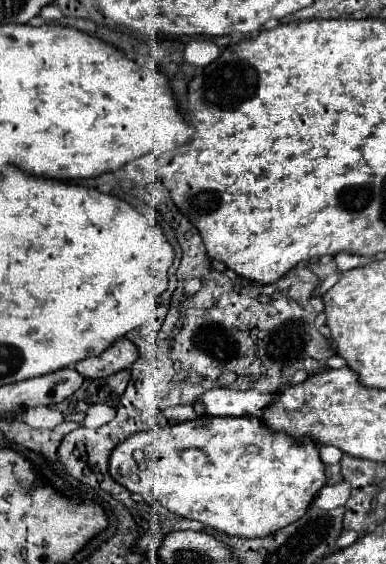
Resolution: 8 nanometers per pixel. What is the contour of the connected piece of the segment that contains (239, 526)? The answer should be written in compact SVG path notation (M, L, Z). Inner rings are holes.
M199 416L195 420L137 432L111 452L109 474L129 492L141 494L149 504L165 506L183 518L199 520L213 530L239 538L269 536L287 524L293 524L309 510L315 494L327 484L325 464L321 462L319 446L313 440L295 440L287 432L271 430L255 416ZM135 452L143 452L143 460L137 460Z

